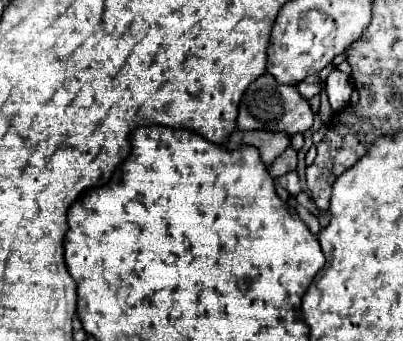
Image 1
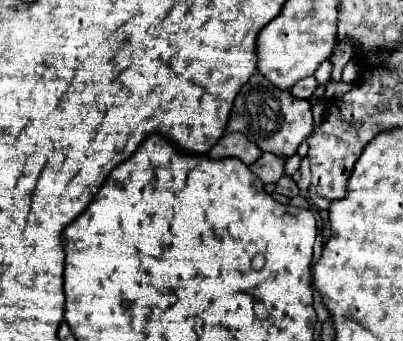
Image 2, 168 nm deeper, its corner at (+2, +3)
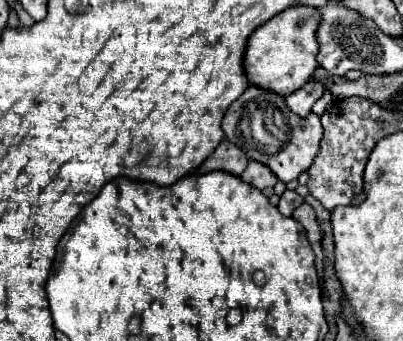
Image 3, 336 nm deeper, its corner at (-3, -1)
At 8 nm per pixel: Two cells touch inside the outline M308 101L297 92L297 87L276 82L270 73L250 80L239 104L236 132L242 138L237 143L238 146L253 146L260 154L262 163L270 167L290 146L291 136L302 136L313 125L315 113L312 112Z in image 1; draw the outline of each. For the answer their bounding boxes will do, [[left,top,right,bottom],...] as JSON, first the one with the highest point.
[[236,73,314,138],[238,130,290,167]]

